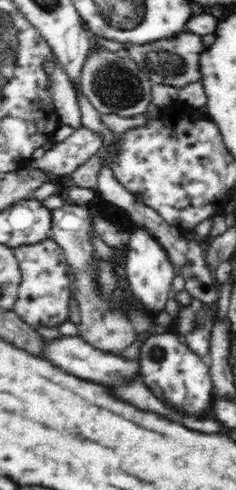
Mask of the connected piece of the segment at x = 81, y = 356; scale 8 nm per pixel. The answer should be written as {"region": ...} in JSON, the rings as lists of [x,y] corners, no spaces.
{"region":[[[79,334],[74,336],[61,336],[52,340],[43,341],[43,350],[41,355],[54,363],[56,367],[64,369],[66,373],[78,375],[78,377],[86,377],[94,383],[104,383],[104,385],[116,385],[130,378],[138,378],[139,360],[136,358],[124,359],[119,354],[106,353],[105,351],[96,349],[94,346],[86,343]]]}

